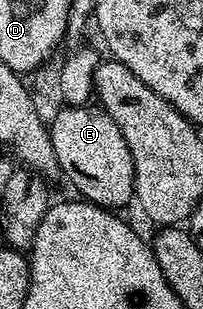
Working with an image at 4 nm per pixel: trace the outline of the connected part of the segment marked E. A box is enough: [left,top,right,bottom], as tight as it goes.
[50,104,135,208]

